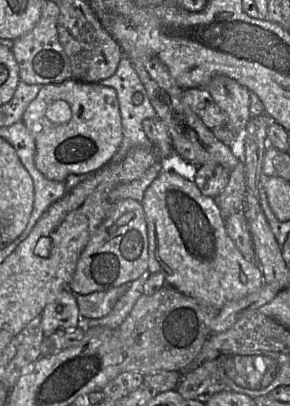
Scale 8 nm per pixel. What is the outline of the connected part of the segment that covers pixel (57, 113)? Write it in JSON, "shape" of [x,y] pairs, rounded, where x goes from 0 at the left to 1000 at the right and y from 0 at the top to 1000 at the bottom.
{"shape":[[[255,192],[145,209],[72,296],[121,345],[121,409],[176,446],[221,448],[241,431],[317,429],[345,419],[383,399],[424,345],[397,219]]]}

